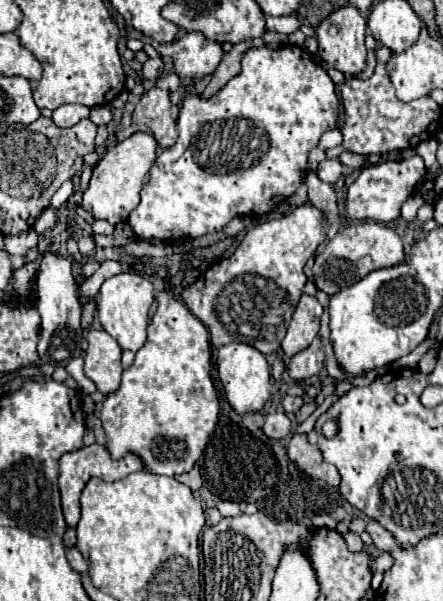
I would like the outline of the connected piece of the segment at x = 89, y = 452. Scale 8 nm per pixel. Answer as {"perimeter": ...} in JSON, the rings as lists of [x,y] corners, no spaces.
{"perimeter":[[[90,444],[90,446],[82,446],[80,450],[74,450],[74,452],[66,452],[62,458],[60,458],[60,478],[58,478],[58,486],[60,486],[60,494],[62,494],[62,510],[64,510],[64,518],[66,518],[66,524],[68,526],[76,526],[78,520],[80,520],[80,492],[82,488],[86,486],[86,482],[92,478],[92,476],[98,476],[102,480],[110,480],[110,482],[116,482],[116,480],[122,480],[126,478],[128,474],[132,472],[138,472],[144,468],[144,462],[140,456],[136,456],[134,452],[126,454],[124,458],[120,460],[112,460],[110,452],[106,446],[100,446],[100,444]]]}

